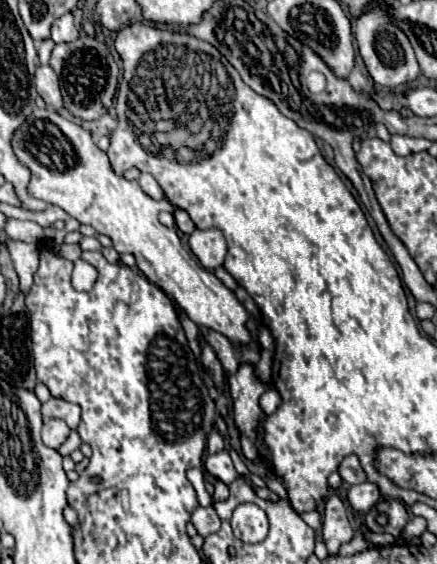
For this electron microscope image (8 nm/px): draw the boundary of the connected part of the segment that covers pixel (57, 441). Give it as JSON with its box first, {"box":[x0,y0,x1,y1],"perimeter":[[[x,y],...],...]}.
{"box":[43,420,69,448],"perimeter":[[[45,420],[43,422],[43,442],[45,442],[45,446],[49,446],[49,448],[59,448],[65,440],[67,440],[67,436],[69,436],[69,426],[65,424],[65,422],[61,422],[61,420]]]}

